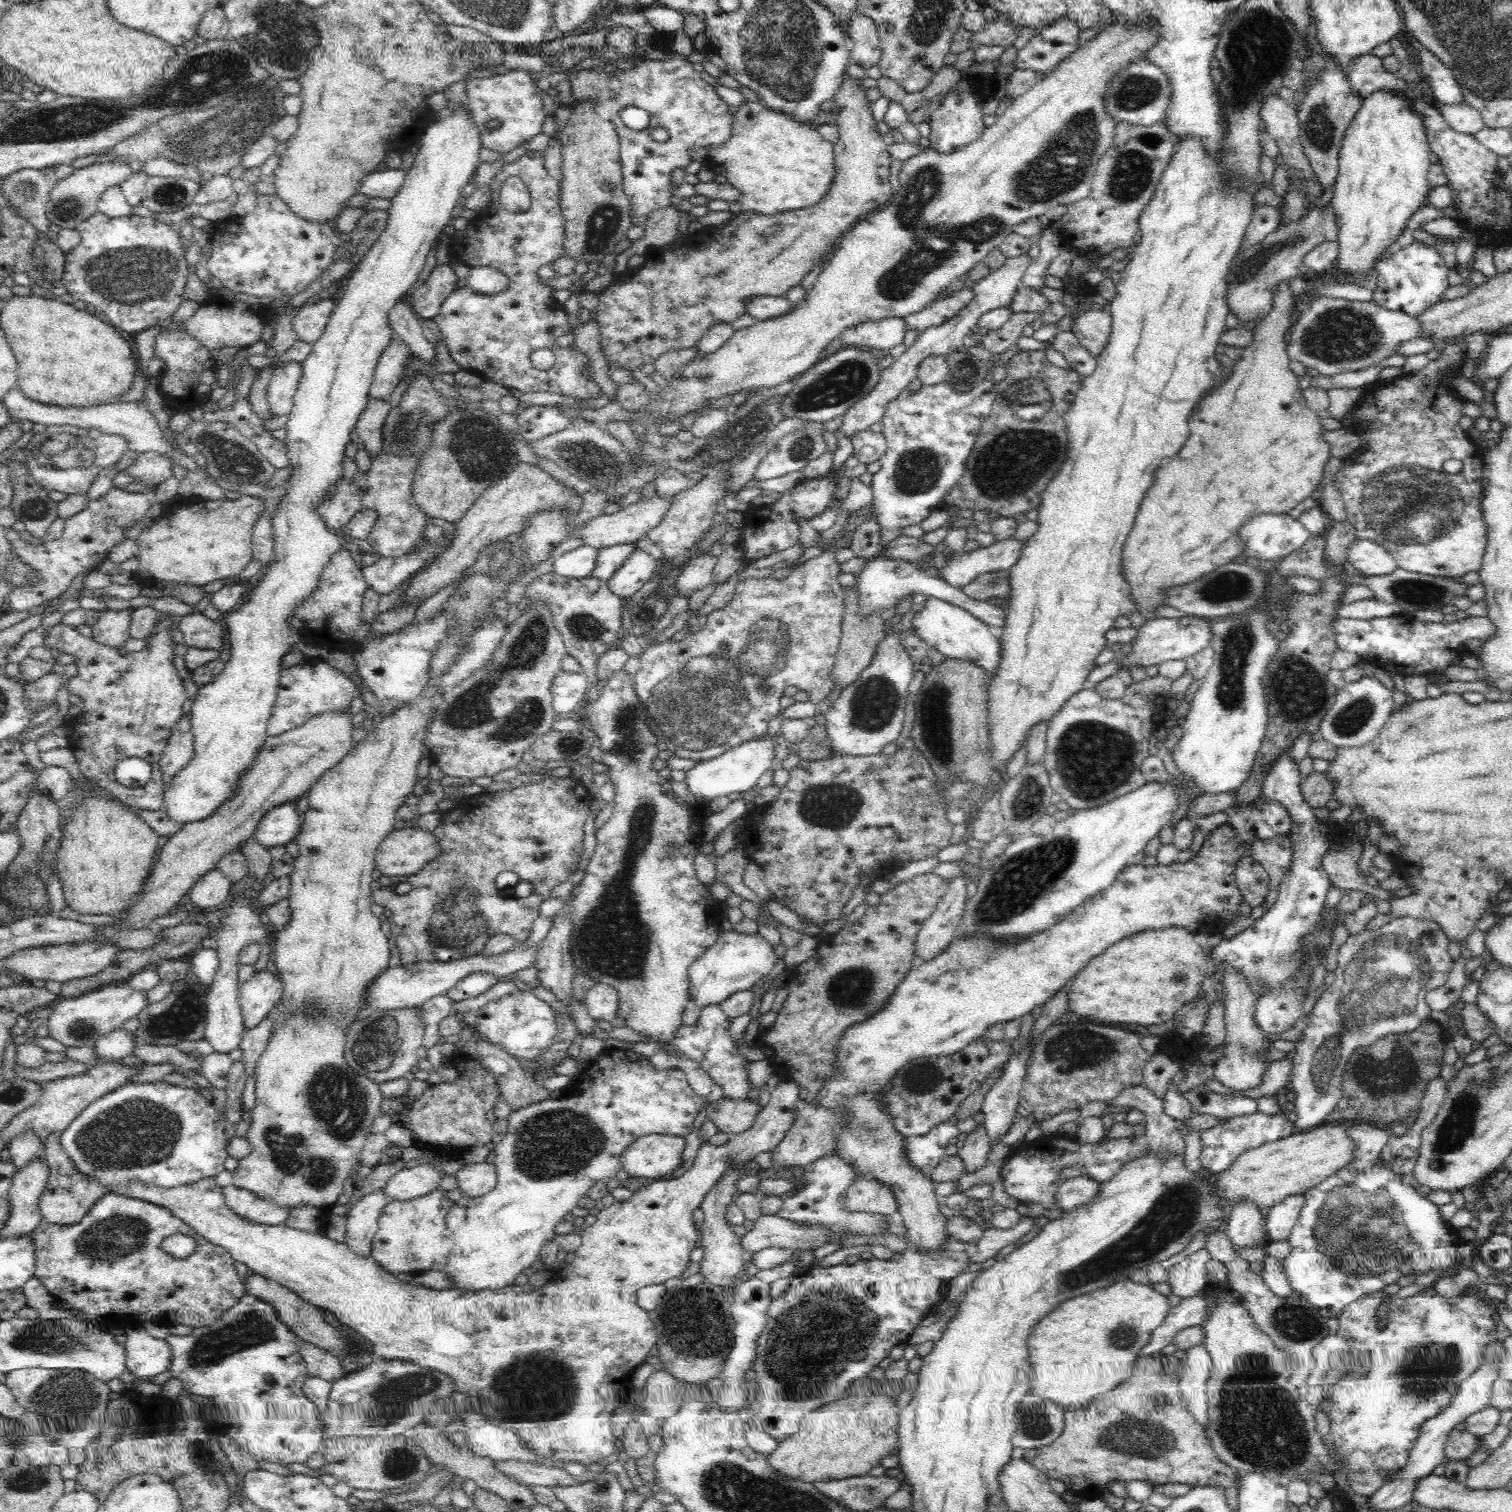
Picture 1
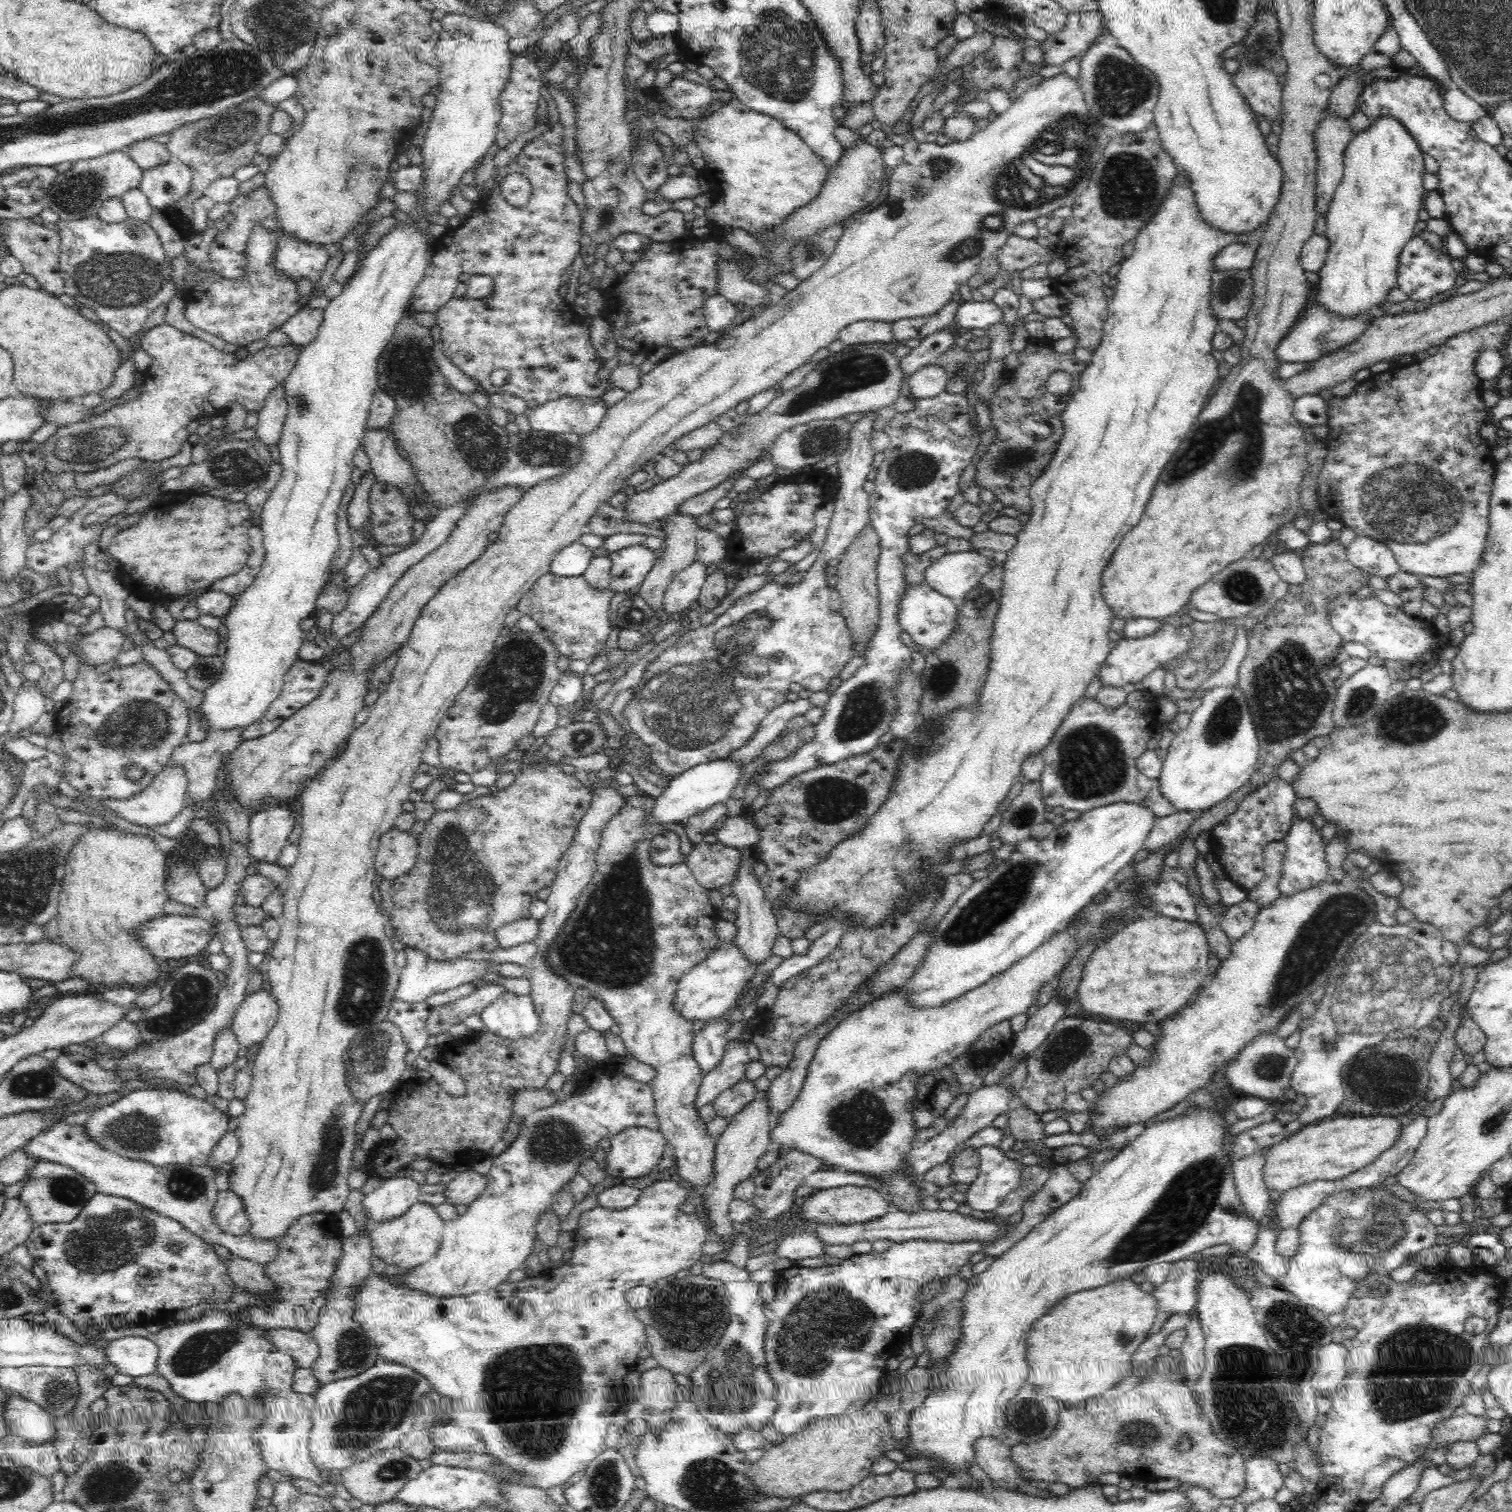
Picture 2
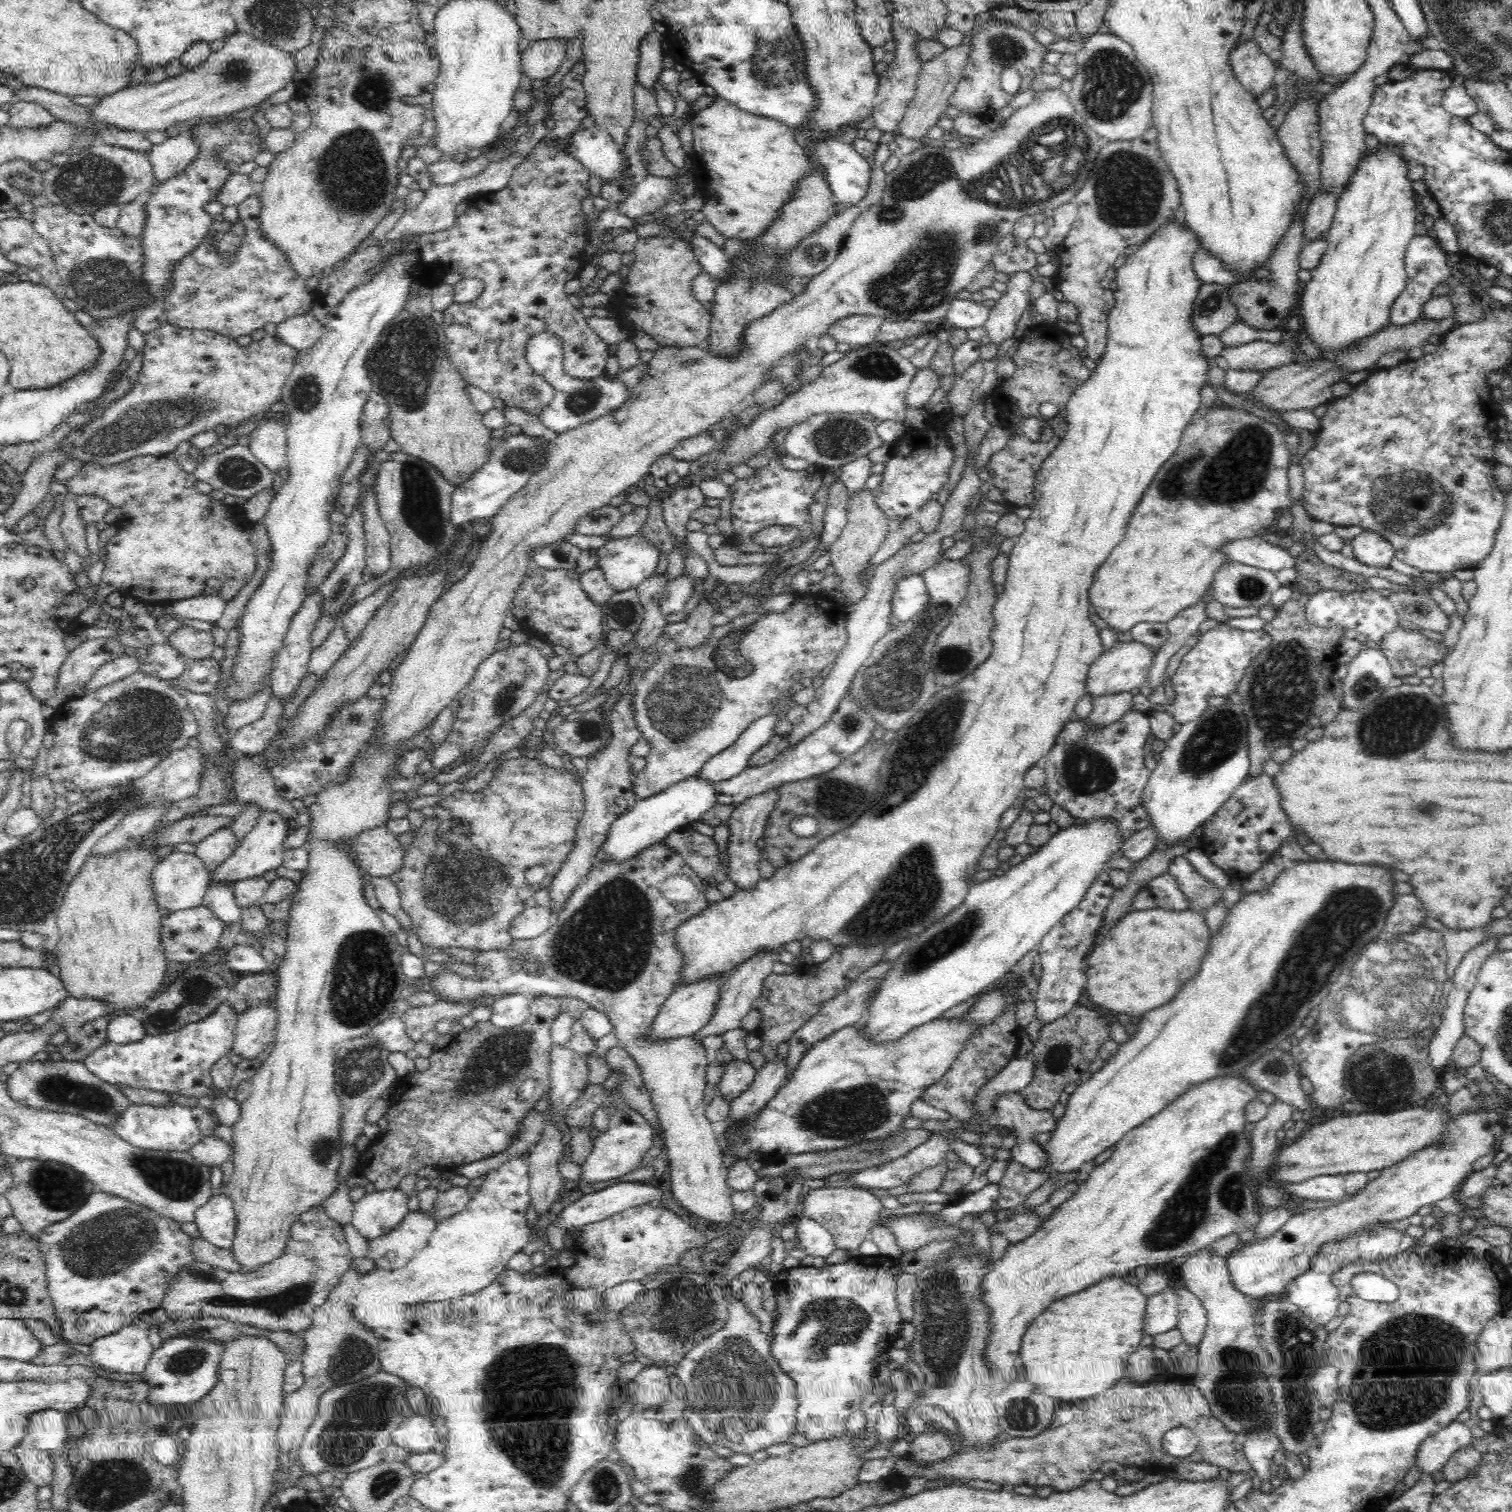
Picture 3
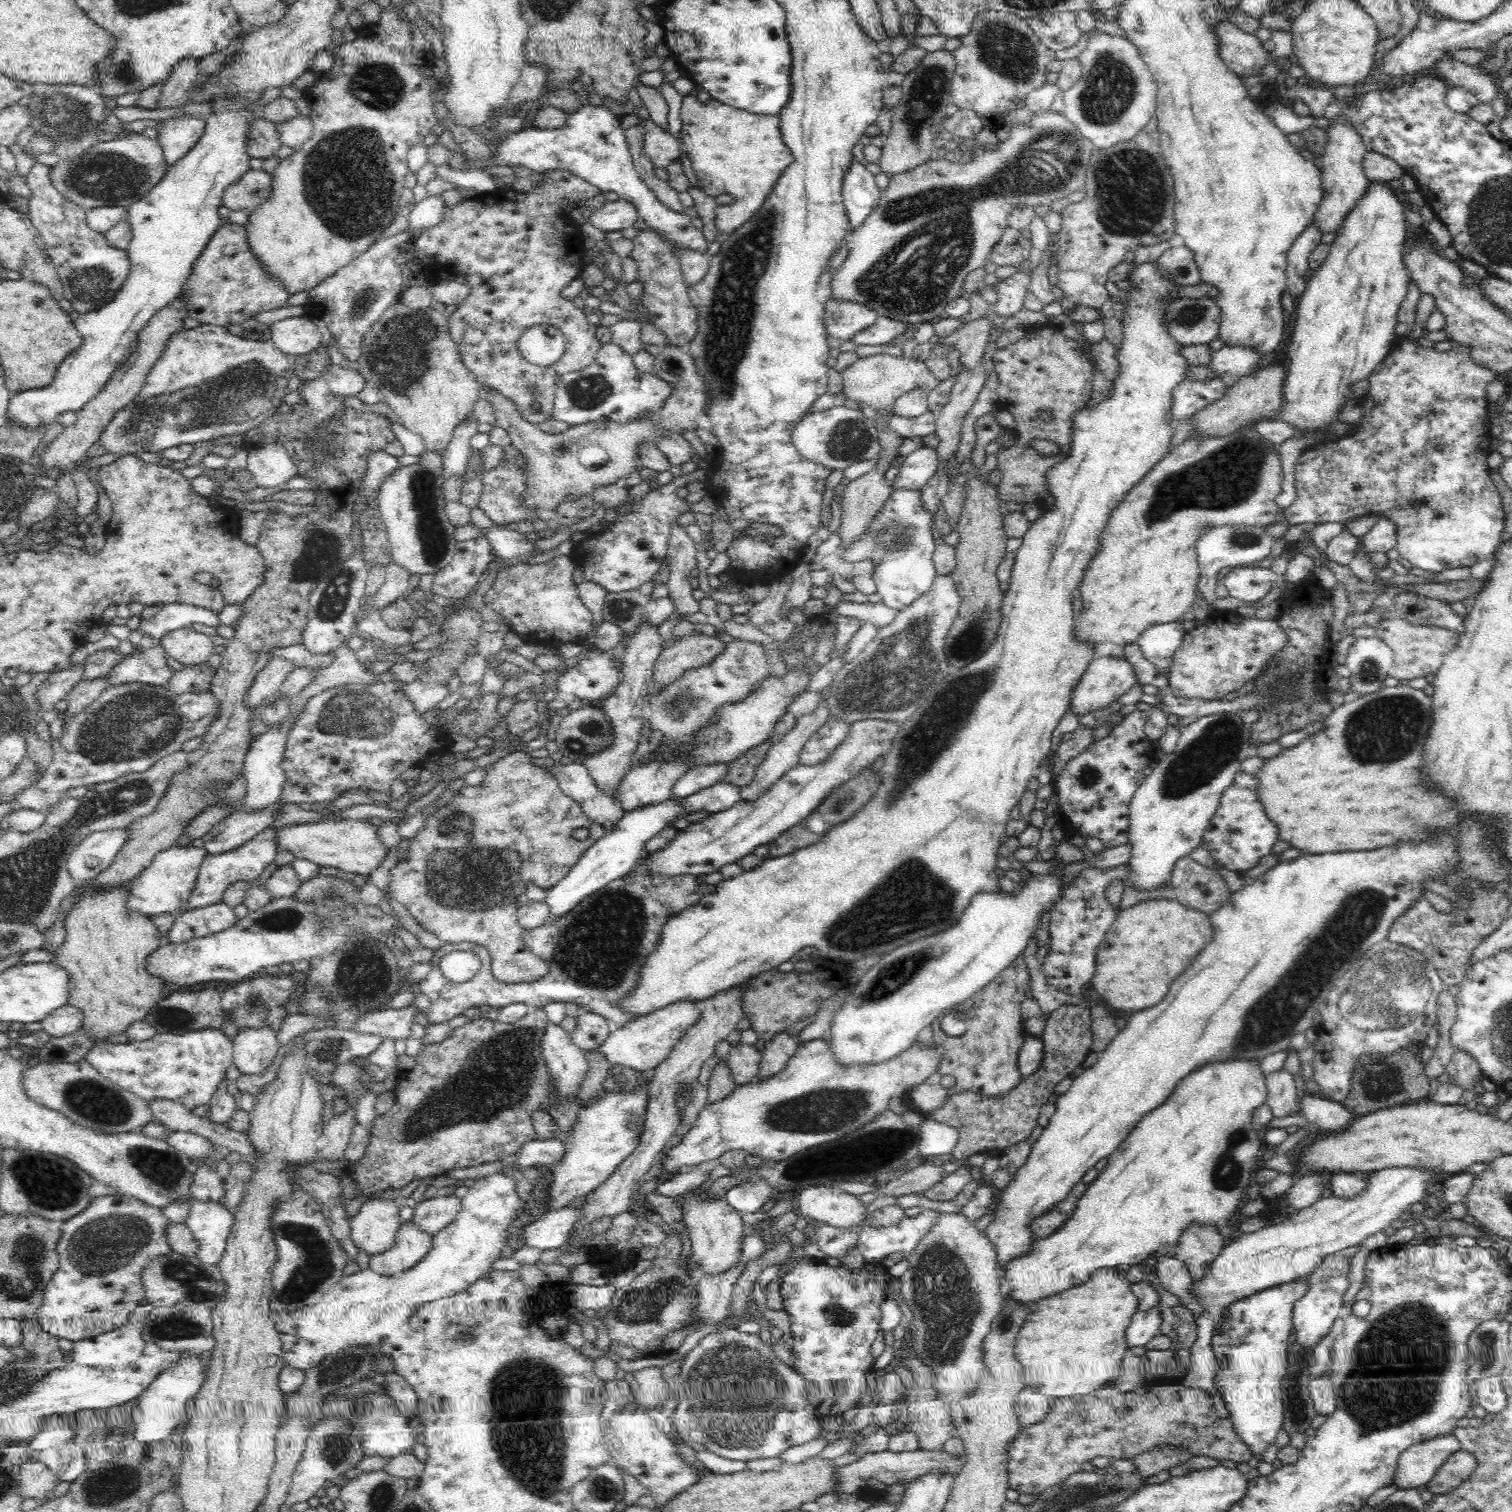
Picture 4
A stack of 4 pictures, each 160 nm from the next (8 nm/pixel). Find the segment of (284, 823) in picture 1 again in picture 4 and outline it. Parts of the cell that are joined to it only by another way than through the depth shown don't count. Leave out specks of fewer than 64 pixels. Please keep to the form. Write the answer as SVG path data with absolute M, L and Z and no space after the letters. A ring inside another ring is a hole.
M270 824L260 834L256 834L252 840L244 842L242 846L234 850L219 855L207 855L200 865L200 875L196 880L196 888L192 890L192 896L190 896L188 904L184 906L184 911L192 911L205 908L207 905L217 904L222 901L223 894L228 886L232 886L236 882L250 882L257 879L264 872L266 866L276 860L277 832L278 830Z

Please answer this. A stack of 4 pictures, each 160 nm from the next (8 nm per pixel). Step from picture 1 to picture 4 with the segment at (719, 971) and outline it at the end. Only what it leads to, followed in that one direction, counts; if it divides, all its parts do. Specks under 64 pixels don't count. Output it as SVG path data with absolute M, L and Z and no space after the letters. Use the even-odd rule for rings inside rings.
M680 1000L654 1013L642 1015L624 1028L612 1031L597 1049L608 1058L611 1066L619 1064L632 1070L651 1073L663 1060L666 1060L686 1031L696 1026L700 1020L702 1013L697 1010L697 1002L698 1000Z

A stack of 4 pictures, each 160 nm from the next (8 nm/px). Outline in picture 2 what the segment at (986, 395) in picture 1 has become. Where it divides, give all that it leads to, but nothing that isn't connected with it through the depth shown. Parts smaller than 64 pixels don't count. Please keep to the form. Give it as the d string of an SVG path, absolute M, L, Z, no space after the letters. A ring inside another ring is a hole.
M946 390L933 398L916 400L914 410L906 413L896 413L884 426L883 432L889 437L888 448L883 451L884 461L878 468L878 474L873 481L874 492L869 495L869 522L880 542L880 554L876 560L876 584L879 592L879 624L875 635L868 642L864 656L864 664L846 681L842 681L823 709L820 722L815 725L816 734L811 741L804 743L792 756L776 762L767 763L767 773L764 772L760 784L762 788L776 788L790 780L794 774L802 774L822 764L834 764L870 752L878 746L880 738L890 732L891 722L896 716L897 698L895 688L902 684L902 674L912 666L912 651L902 642L900 635L904 632L898 620L900 599L904 594L906 582L903 574L903 556L908 552L908 532L923 520L935 519L945 512L950 500L958 494L960 477L973 462L981 444L983 430L979 423L971 423L971 409L968 394L952 394Z

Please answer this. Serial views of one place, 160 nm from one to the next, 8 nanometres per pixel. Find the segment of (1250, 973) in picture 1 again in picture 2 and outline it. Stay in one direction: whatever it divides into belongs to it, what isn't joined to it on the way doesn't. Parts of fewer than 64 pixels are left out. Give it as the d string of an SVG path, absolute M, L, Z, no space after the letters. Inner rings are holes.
M1294 810L1292 824L1290 824L1288 834L1282 838L1282 841L1284 841L1284 844L1286 845L1286 850L1278 884L1280 898L1292 898L1292 896L1296 896L1296 894L1300 894L1300 892L1306 892L1306 890L1316 888L1316 886L1320 886L1320 884L1324 884L1324 882L1330 880L1329 864L1327 863L1327 858L1325 855L1326 844L1322 842L1320 832L1314 828L1314 824L1310 818L1300 818L1297 814L1295 814Z

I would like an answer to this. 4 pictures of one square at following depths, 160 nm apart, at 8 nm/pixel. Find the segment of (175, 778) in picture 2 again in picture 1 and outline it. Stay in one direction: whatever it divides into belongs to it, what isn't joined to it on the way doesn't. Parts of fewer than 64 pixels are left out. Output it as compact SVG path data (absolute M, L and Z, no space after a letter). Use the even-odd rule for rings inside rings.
M184 713L182 717L172 724L167 741L168 744L164 746L159 762L165 784L172 780L172 776L182 766L188 764L188 760L194 754L194 749L192 749L193 732L191 731L191 719L188 714Z

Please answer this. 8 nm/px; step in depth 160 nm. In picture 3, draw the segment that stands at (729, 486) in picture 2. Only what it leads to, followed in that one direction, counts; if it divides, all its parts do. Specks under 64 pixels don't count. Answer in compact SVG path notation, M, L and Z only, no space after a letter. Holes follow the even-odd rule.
M692 485L676 489L662 502L662 516L674 539L684 539L682 542L687 544L685 531L688 520L693 518L696 510L704 506L706 499L699 487Z

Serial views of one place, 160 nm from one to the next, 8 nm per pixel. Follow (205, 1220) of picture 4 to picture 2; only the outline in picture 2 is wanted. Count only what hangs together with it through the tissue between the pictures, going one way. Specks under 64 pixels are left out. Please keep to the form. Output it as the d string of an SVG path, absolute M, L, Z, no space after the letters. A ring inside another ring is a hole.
M230 1189L219 1191L216 1204L212 1209L212 1216L223 1232L234 1236L248 1233L252 1226L243 1200L239 1194Z

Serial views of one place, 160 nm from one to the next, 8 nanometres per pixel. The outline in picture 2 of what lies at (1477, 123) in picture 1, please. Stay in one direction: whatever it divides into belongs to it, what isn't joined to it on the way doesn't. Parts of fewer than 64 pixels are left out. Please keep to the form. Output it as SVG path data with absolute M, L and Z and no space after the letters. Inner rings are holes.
M1451 86L1442 93L1443 107L1452 119L1471 125L1486 115L1486 111L1480 107L1480 104L1466 96L1458 87Z

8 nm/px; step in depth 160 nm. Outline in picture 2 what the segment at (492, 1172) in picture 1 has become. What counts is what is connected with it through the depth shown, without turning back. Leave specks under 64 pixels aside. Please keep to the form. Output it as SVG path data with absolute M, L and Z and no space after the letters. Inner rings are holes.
M473 1168L464 1170L456 1175L445 1188L444 1196L448 1203L452 1203L459 1208L470 1204L476 1200L487 1187L489 1177L487 1174L479 1173Z

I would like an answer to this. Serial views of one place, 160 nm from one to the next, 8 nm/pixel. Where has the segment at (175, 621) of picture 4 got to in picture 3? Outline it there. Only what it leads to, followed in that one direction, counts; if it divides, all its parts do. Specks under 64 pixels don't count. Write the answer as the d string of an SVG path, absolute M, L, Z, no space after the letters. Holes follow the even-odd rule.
M219 594L206 595L168 603L164 613L168 618L194 618L214 624L220 620L225 606L226 600Z

